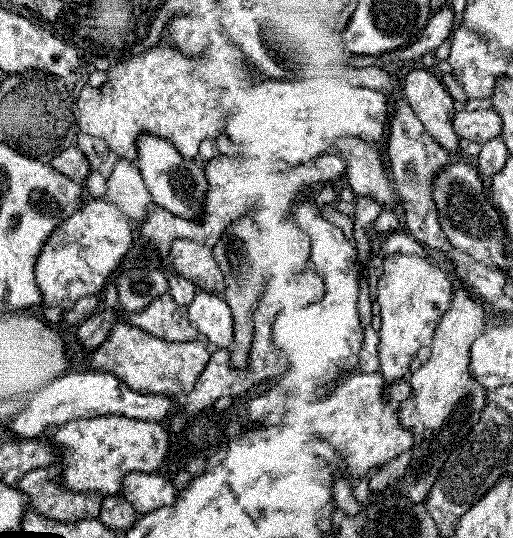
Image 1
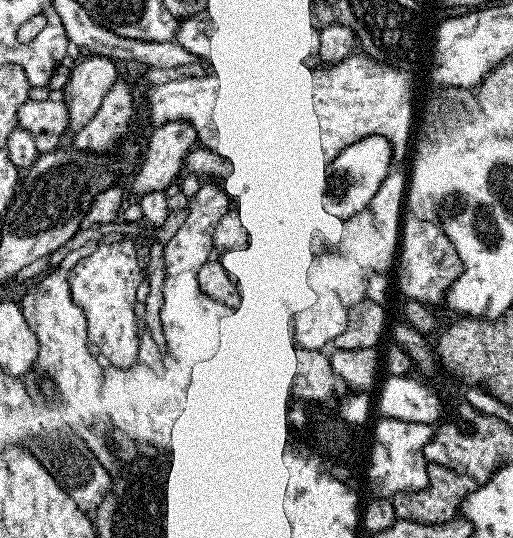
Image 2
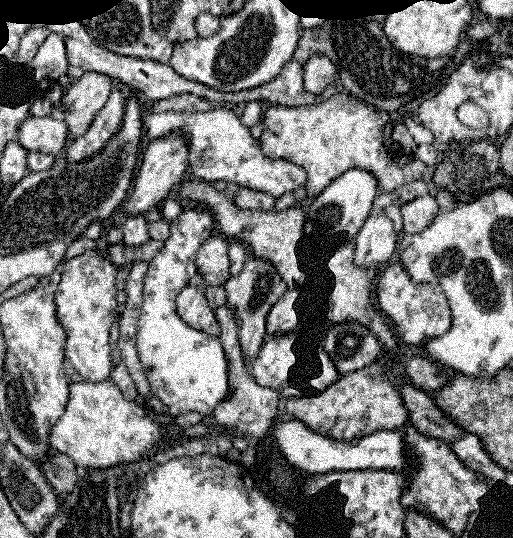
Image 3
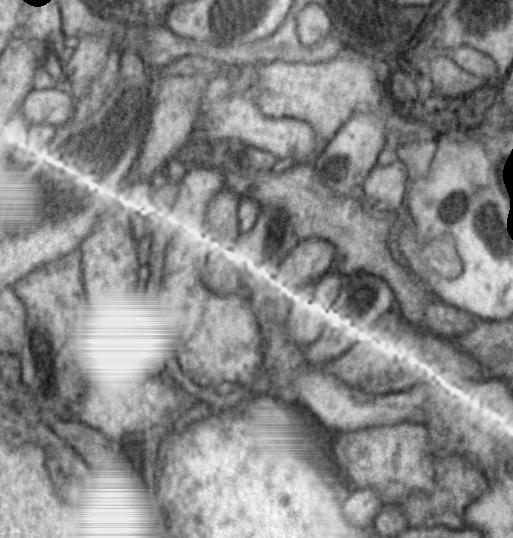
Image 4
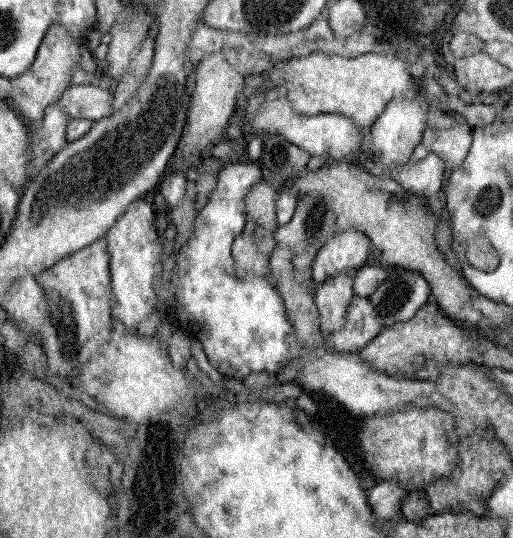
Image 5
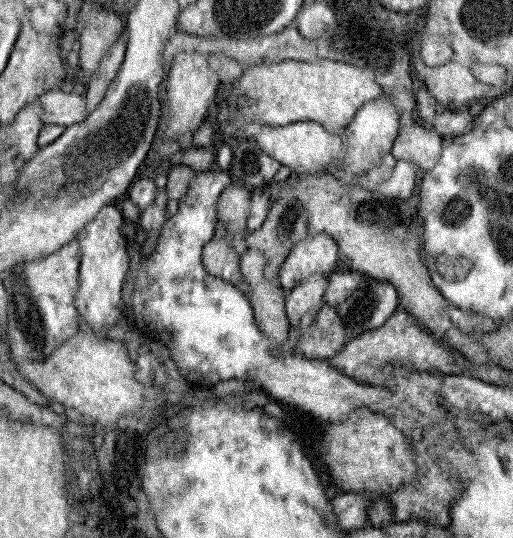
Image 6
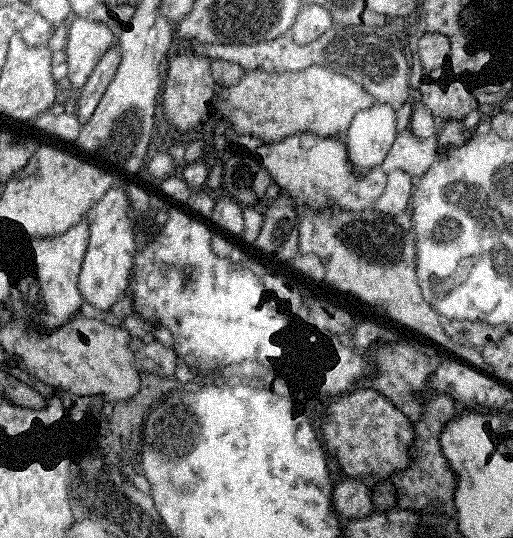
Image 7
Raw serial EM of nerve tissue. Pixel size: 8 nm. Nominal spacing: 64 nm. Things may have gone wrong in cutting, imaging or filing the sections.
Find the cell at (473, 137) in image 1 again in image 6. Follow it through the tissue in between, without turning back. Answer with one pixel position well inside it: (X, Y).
(56, 108)

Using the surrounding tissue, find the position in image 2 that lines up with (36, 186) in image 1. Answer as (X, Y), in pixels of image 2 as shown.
(460, 190)

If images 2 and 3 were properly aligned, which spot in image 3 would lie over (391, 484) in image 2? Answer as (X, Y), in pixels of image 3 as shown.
(372, 536)

